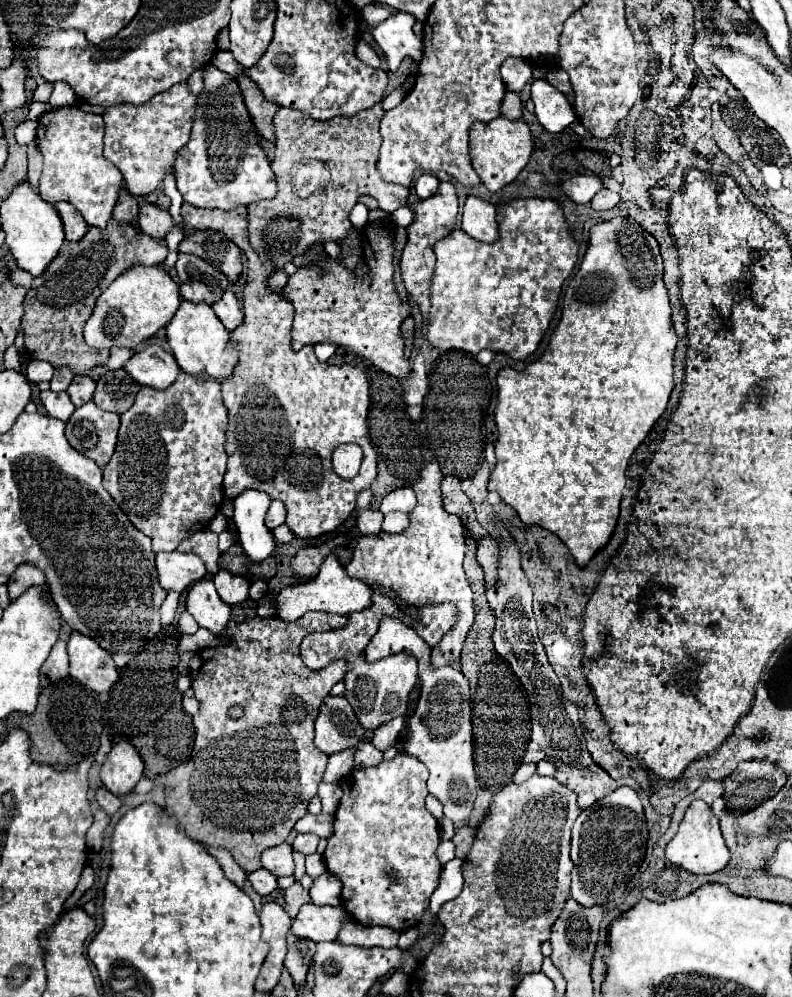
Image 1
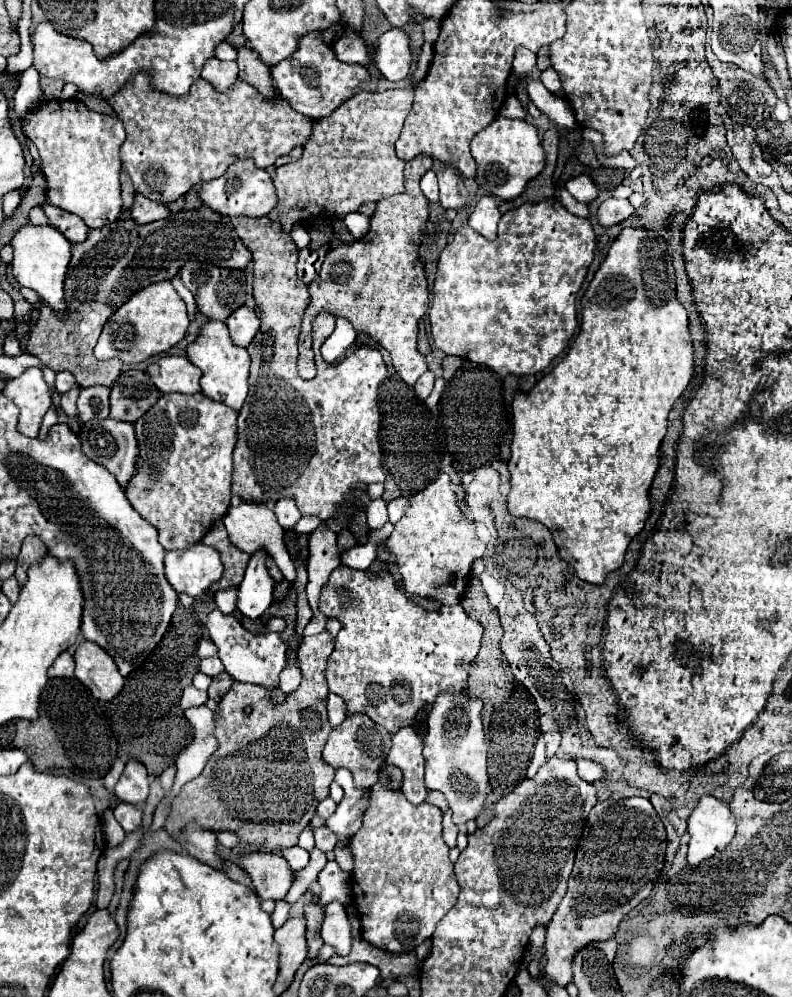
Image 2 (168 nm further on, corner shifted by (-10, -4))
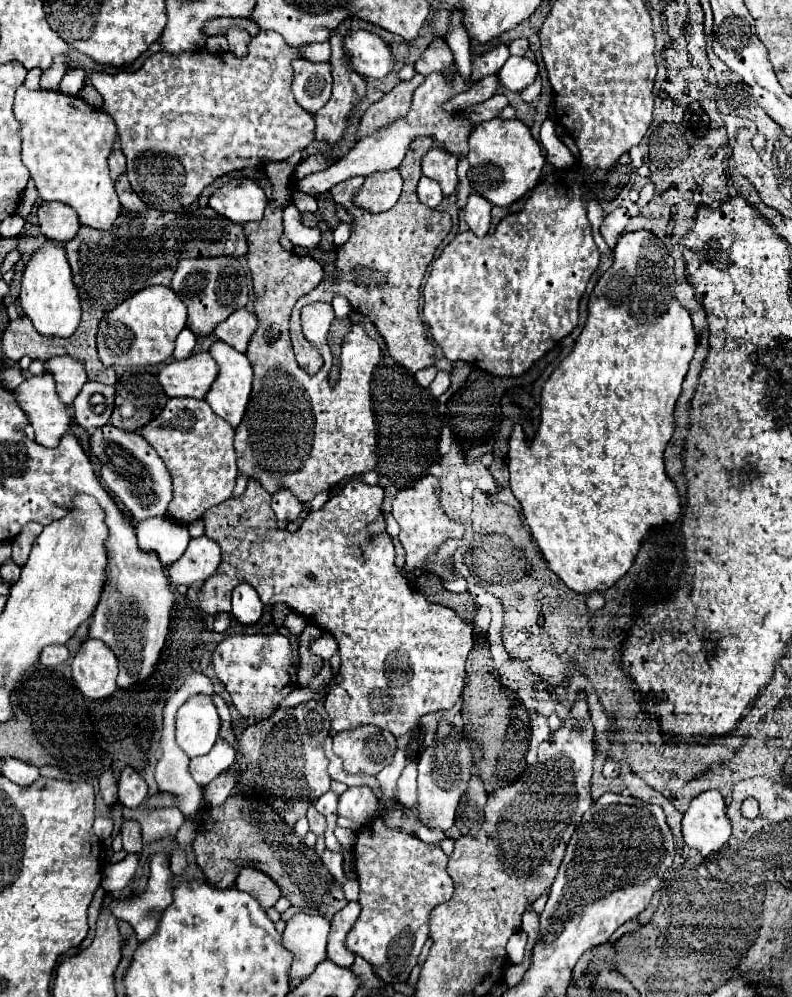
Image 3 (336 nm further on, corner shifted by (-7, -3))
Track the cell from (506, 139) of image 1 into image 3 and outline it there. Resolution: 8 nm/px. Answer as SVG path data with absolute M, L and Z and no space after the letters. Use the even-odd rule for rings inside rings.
M501 119L479 123L469 139L469 181L475 193L483 195L489 203L507 207L521 199L539 181L545 157L539 143L533 139L529 127L519 119Z

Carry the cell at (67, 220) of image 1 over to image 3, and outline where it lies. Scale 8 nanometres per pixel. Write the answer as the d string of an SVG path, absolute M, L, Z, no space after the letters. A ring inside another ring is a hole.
M59 201L41 203L37 207L37 217L39 217L41 233L47 239L53 239L53 241L59 241L59 243L71 241L81 227L75 211L71 211L71 207L63 205Z

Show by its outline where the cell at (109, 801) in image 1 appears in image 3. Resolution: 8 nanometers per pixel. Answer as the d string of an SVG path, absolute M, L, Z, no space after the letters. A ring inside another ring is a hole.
M123 819L121 821L121 837L123 837L123 849L127 853L139 853L143 849L141 827L135 819Z

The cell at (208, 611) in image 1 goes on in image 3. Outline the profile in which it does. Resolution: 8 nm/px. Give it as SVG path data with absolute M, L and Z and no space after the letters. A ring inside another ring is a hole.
M227 635L211 655L217 679L231 695L231 703L243 715L267 719L279 701L297 687L297 669L291 663L289 639L275 635Z

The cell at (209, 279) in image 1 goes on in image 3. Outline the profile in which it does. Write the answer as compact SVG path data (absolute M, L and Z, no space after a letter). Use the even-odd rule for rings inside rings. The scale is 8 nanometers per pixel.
M215 257L215 259L183 259L173 275L171 289L187 305L187 327L195 335L209 335L217 323L225 321L233 311L245 307L247 303L247 281L245 269L235 257Z

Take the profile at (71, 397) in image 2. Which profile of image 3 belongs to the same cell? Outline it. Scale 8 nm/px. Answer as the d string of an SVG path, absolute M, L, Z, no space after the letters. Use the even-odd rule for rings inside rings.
M53 357L53 359L45 361L45 371L53 373L55 383L57 383L59 399L67 407L71 407L73 399L81 391L83 383L87 383L87 375L85 375L83 363L73 359L73 357Z

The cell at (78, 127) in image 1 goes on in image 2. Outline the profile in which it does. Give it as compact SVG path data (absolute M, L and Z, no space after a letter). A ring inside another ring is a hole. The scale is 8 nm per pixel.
M46 100L38 102L34 108L22 114L22 130L26 138L30 138L42 158L42 172L48 186L48 202L78 214L88 228L104 228L112 222L116 222L120 210L122 210L122 198L120 198L120 156L118 150L126 138L124 126L116 116L100 114L94 110L88 110L80 100Z

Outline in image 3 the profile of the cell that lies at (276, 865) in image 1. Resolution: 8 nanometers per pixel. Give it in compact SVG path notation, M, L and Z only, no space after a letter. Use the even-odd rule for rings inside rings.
M243 867L237 875L235 885L239 891L245 891L251 897L255 897L263 909L273 907L277 903L277 899L281 897L277 883L273 883L269 875L265 875L263 871L259 871L255 867Z

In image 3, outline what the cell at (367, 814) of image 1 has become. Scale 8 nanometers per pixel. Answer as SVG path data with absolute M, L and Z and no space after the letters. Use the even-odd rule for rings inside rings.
M379 815L357 833L353 857L361 885L361 915L345 945L367 959L383 981L407 981L421 947L429 939L431 911L453 897L455 885L447 873L447 855L439 845L425 843L401 827L389 827Z

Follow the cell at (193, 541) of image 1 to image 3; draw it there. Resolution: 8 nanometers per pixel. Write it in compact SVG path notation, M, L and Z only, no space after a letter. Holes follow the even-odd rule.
M249 479L247 483L247 489L241 497L231 497L215 507L211 507L205 517L203 517L203 523L205 523L205 535L213 541L219 543L221 547L221 553L223 553L223 561L219 565L219 571L215 573L215 579L209 579L201 589L199 589L199 603L201 603L201 609L205 613L211 613L211 615L217 615L221 611L231 611L231 591L235 589L235 585L239 585L241 581L247 581L251 583L261 601L265 605L273 605L273 603L287 603L293 611L297 613L303 613L313 625L321 627L321 629L327 629L335 641L339 643L339 653L341 653L341 679L331 687L329 695L325 697L325 709L329 713L329 719L331 719L331 729L333 731L347 731L347 729L355 729L357 725L361 723L371 723L371 725L377 725L381 729L387 729L391 731L395 737L401 737L405 733L409 733L417 723L419 723L419 717L421 715L427 715L427 713L435 713L435 711L441 711L441 709L451 709L457 699L461 697L461 691L465 687L465 663L467 663L467 655L469 651L473 649L473 629L469 623L465 623L451 607L445 607L445 605L437 605L437 603L431 603L427 601L419 591L411 589L409 581L399 573L399 569L393 565L393 559L395 559L395 551L393 551L393 543L391 543L391 535L385 531L385 521L383 521L383 513L381 513L381 501L383 501L383 489L379 485L371 487L363 481L351 481L343 487L341 493L333 495L333 499L329 499L323 509L319 511L313 511L305 517L303 525L299 531L295 533L289 533L289 531L281 531L275 527L275 513L271 509L271 497L267 491L263 491L263 487L259 487L259 483L255 479Z

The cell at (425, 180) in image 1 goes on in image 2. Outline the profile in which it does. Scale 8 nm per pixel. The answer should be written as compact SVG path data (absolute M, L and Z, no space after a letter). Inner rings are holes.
M432 170L422 176L420 190L428 202L438 202L438 180L436 180L436 174Z

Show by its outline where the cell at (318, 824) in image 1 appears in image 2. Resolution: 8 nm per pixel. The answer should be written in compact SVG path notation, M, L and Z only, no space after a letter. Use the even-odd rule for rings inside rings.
M346 768L336 770L336 782L344 786L346 794L338 804L336 812L328 818L326 826L338 834L340 844L348 844L350 836L354 836L354 832L358 832L358 828L362 826L362 816L366 812L370 792L368 788L358 788Z

